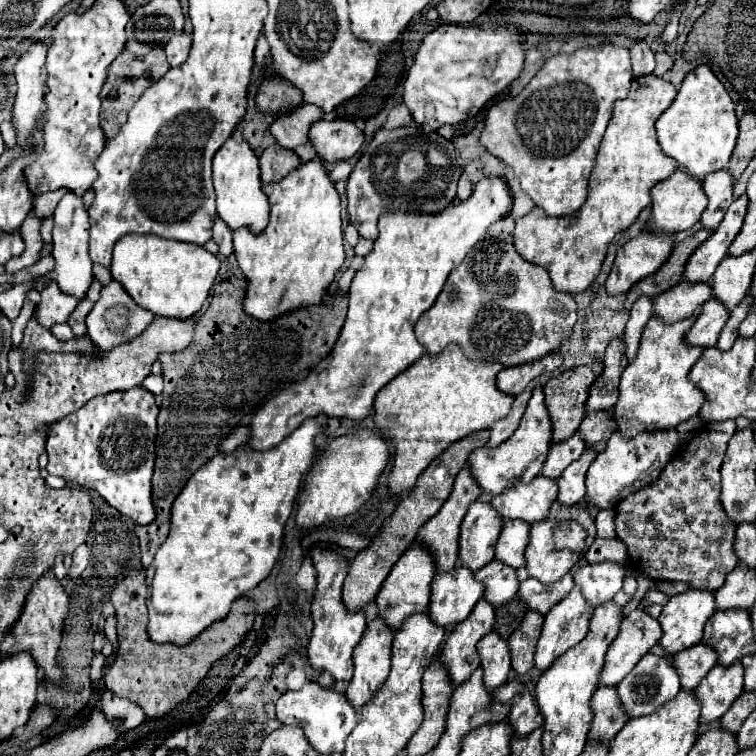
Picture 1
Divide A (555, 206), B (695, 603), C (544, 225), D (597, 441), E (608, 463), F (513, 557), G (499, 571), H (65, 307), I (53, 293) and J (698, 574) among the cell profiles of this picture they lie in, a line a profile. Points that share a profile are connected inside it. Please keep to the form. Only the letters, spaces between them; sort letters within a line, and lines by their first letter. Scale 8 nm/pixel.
A
B
C
D
E
F
G
H I
J

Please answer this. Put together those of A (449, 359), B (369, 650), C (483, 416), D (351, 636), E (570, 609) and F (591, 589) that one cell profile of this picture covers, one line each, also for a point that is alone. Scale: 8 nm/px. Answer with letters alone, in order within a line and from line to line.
A C
B
D
E
F

